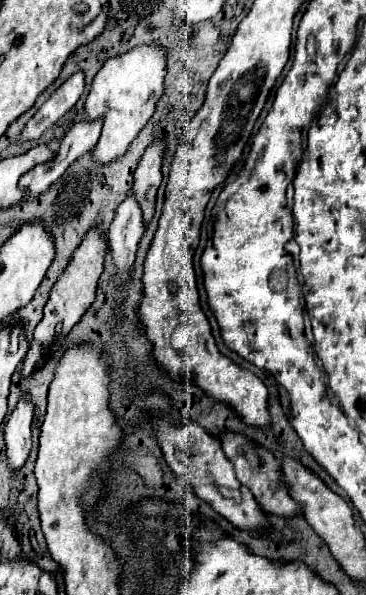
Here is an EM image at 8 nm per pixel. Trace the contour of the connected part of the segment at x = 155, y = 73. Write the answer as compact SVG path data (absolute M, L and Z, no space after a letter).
M140 46L132 48L122 56L106 60L92 82L92 90L86 100L86 118L104 118L102 136L94 148L96 162L110 162L126 152L128 144L148 124L158 98L164 92L166 76L166 54L162 46Z

